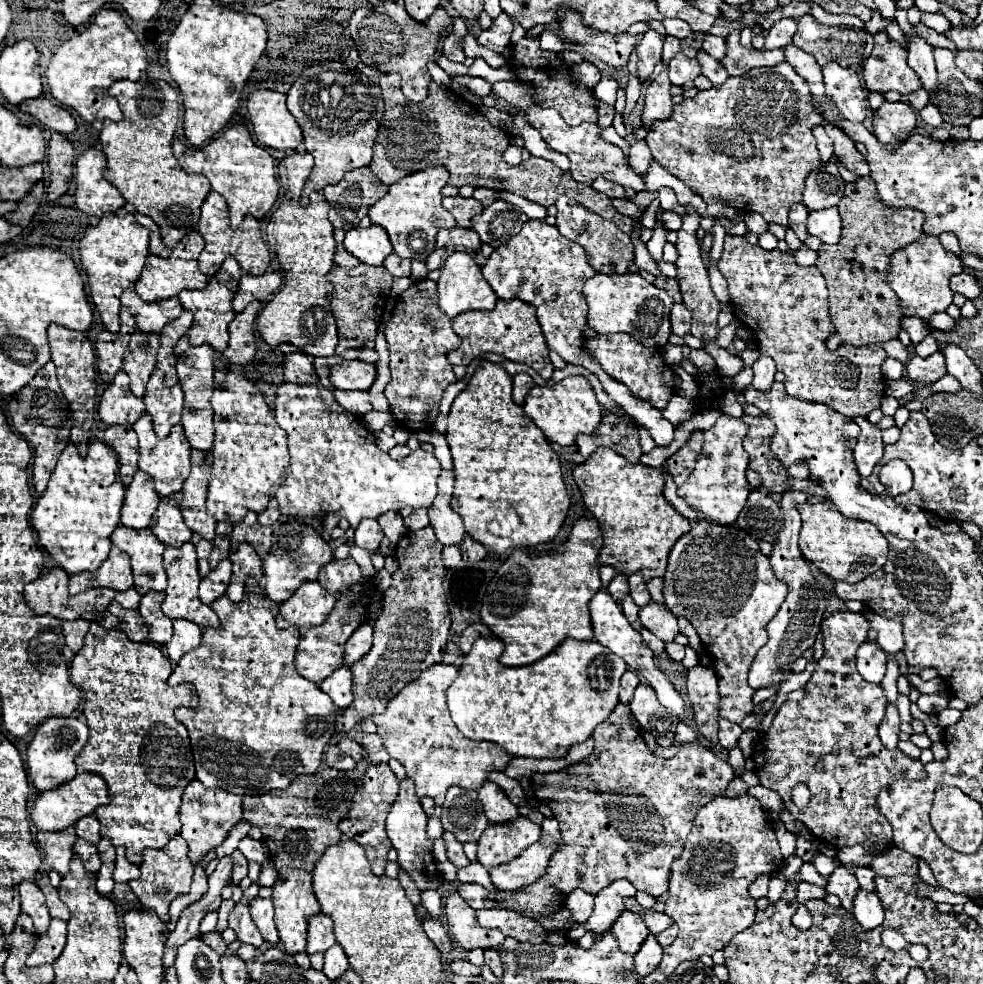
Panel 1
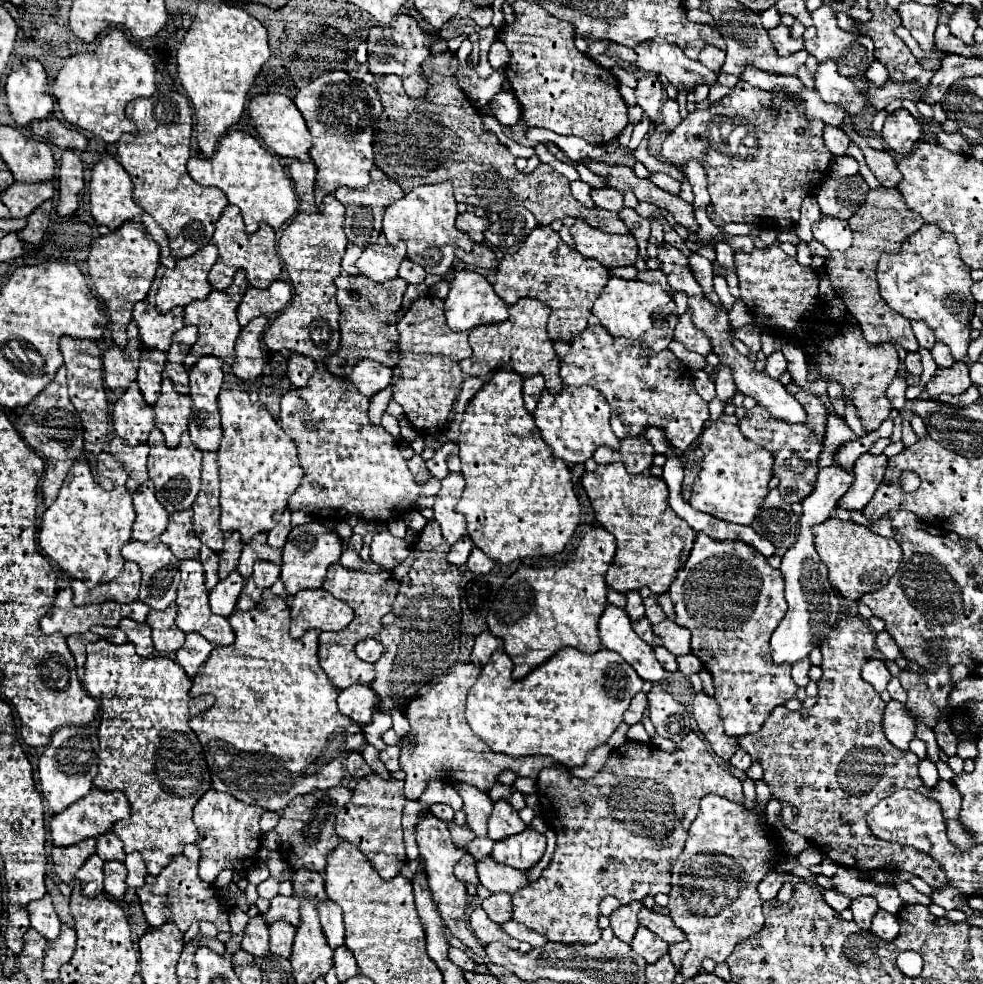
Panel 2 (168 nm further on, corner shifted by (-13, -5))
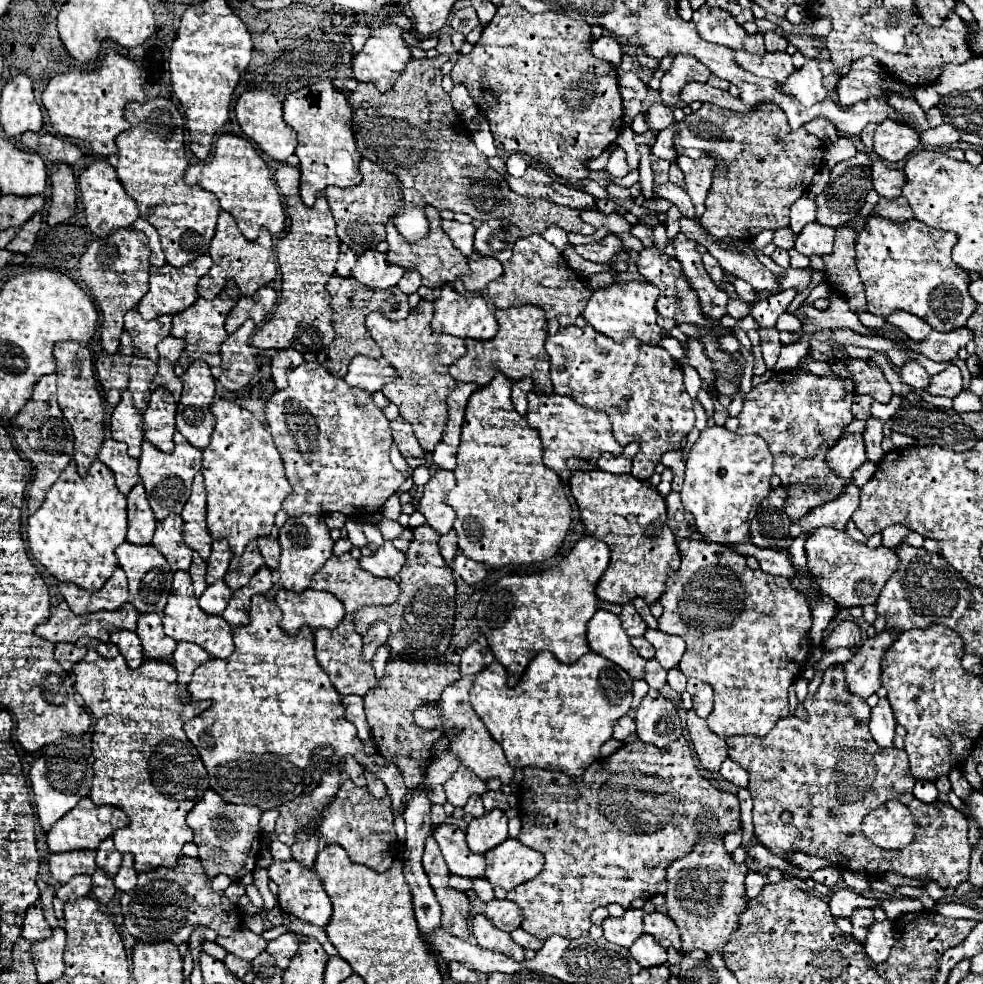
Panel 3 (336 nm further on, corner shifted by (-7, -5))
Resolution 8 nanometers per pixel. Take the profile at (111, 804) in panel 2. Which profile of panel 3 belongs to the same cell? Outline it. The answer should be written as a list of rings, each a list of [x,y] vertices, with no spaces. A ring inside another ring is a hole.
[[[84,797],[56,825],[52,825],[52,829],[46,833],[46,843],[52,853],[64,853],[64,851],[74,851],[74,849],[96,849],[96,845],[104,837],[110,837],[118,827],[126,827],[126,825],[128,825],[128,815],[124,815],[122,809],[112,807],[112,805],[98,807],[92,803],[90,797]]]

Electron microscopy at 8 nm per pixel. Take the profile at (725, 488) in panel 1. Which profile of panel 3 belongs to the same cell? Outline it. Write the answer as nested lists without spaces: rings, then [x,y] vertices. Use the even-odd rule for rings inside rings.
[[[712,425],[704,429],[692,445],[686,461],[686,479],[682,487],[682,505],[694,515],[696,527],[712,543],[750,541],[750,515],[772,491],[772,453],[756,435],[736,435],[726,427]]]

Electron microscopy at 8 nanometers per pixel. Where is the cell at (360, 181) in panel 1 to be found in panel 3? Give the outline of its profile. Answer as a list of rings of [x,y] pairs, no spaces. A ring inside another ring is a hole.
[[[362,159],[360,163],[360,173],[362,173],[362,183],[350,189],[338,189],[338,187],[328,187],[326,199],[330,203],[330,209],[334,213],[336,225],[338,225],[338,237],[342,243],[346,243],[352,251],[362,253],[366,249],[374,249],[376,243],[386,239],[384,225],[392,213],[400,207],[402,193],[398,189],[396,177],[388,175],[384,169],[374,165],[368,159]]]

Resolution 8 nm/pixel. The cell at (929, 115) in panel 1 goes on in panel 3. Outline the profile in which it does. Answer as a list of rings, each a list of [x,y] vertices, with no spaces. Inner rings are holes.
[[[944,123],[940,127],[920,133],[920,139],[922,139],[922,145],[926,145],[926,147],[948,147],[948,145],[960,141],[960,135],[956,133],[956,129],[952,125]]]

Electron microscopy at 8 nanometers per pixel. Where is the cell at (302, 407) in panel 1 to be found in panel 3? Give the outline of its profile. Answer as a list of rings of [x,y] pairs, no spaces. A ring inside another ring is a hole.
[[[318,361],[302,363],[288,375],[288,387],[276,391],[268,399],[266,419],[274,443],[284,459],[286,477],[292,485],[292,493],[282,503],[282,509],[288,517],[324,517],[334,511],[352,519],[364,517],[380,511],[386,499],[406,481],[406,477],[390,463],[388,451],[392,445],[392,433],[390,421],[384,417],[382,409],[372,403],[370,393],[350,387],[342,377],[334,377],[332,373],[328,373]]]

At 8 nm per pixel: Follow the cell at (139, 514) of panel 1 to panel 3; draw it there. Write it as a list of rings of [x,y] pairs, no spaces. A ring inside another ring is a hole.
[[[138,483],[128,493],[128,537],[126,541],[136,543],[136,545],[146,545],[152,541],[154,529],[156,529],[156,517],[146,499],[144,485]]]

